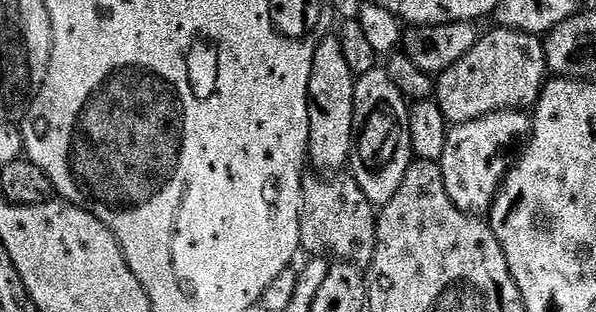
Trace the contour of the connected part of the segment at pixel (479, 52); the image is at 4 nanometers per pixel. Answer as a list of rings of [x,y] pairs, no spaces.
[[[495,28],[492,34],[484,33],[479,43],[465,56],[461,56],[457,64],[453,64],[453,68],[457,68],[457,65],[461,66],[461,74],[469,74],[469,78],[471,74],[483,74],[483,88],[461,90],[461,92],[483,92],[483,111],[487,114],[534,107],[539,101],[537,88],[544,88],[545,83],[540,78],[535,82],[533,74],[539,70],[539,66],[541,72],[549,72],[547,61],[541,60],[541,53],[537,54],[542,50],[533,50],[534,38],[536,38],[534,34],[502,28]]]

